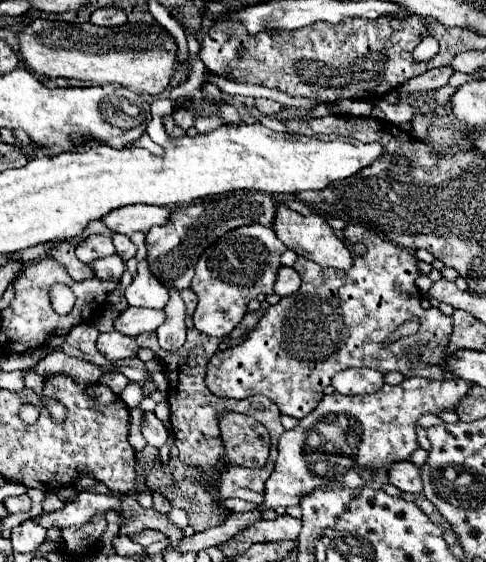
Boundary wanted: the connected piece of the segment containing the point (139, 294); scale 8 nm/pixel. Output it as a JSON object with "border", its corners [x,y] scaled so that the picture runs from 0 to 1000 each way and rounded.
{"border":[[[292,461],[284,468],[284,482],[272,507],[255,514],[255,528],[263,543],[337,550],[337,543],[346,539],[346,514],[309,486],[300,461]]]}

